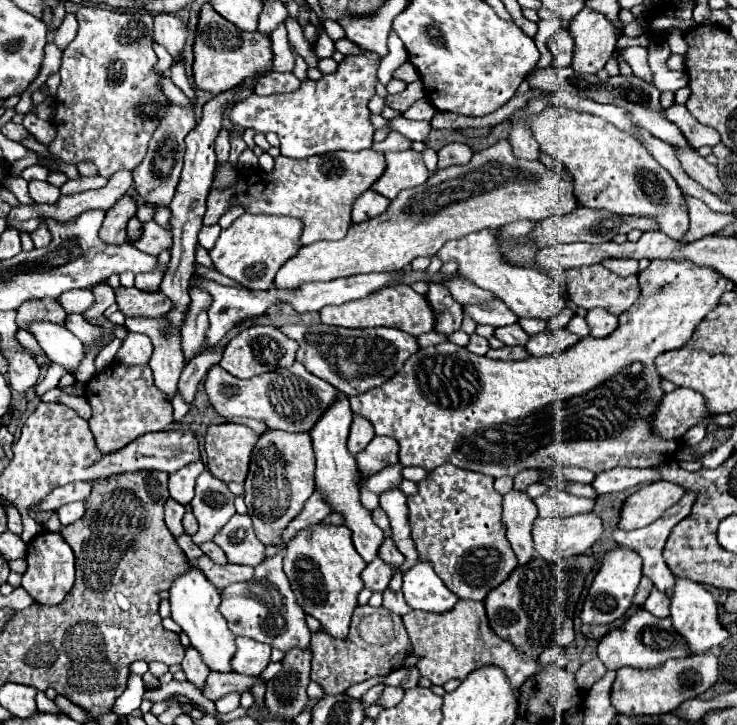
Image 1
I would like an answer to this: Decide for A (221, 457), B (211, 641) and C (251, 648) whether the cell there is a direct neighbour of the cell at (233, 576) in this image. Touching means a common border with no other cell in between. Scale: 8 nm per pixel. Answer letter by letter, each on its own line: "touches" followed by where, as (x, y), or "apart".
A: apart
B: touches (206, 577)
C: apart

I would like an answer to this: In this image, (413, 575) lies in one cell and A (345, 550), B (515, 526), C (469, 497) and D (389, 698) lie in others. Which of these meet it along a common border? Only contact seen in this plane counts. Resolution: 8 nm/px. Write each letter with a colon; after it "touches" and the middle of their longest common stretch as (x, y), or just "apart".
A: apart
B: apart
C: touches (439, 577)
D: apart

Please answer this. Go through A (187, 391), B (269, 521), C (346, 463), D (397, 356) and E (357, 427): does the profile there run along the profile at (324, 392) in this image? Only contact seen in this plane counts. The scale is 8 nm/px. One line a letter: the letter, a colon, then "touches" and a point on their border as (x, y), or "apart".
A: touches (211, 367)
B: touches (288, 431)
C: touches (323, 413)
D: touches (318, 377)
E: apart

